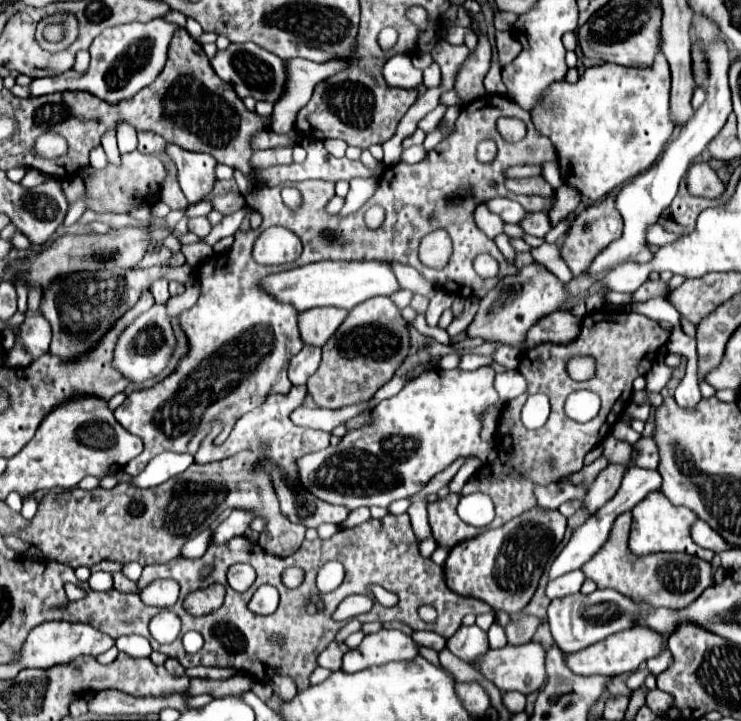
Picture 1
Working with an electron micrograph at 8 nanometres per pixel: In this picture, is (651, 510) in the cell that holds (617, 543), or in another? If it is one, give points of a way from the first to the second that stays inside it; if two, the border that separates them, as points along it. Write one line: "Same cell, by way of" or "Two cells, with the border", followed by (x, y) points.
Two cells, with the border (630, 534), (628, 546), (631, 553), (634, 553), (637, 557), (647, 559), (651, 558), (652, 554), (655, 553), (686, 553)

